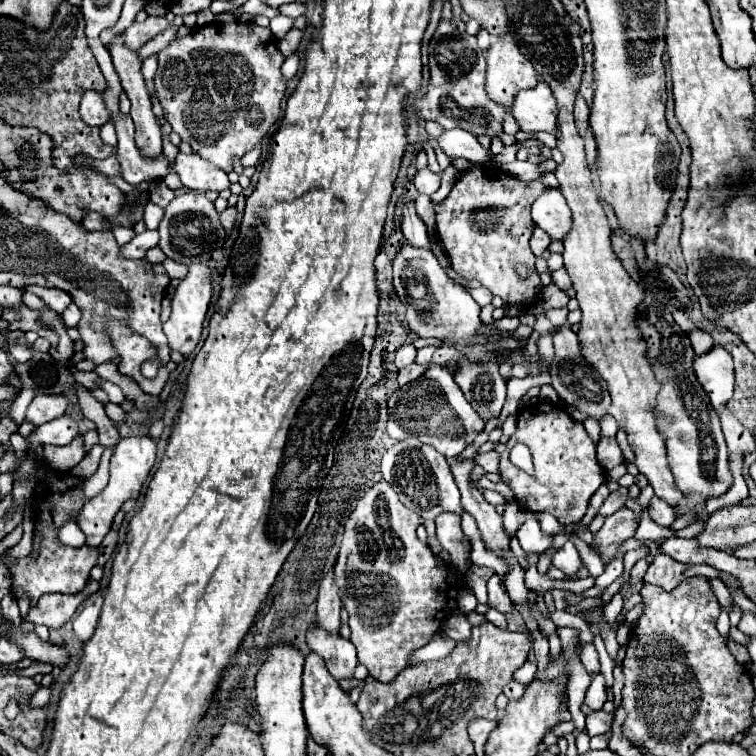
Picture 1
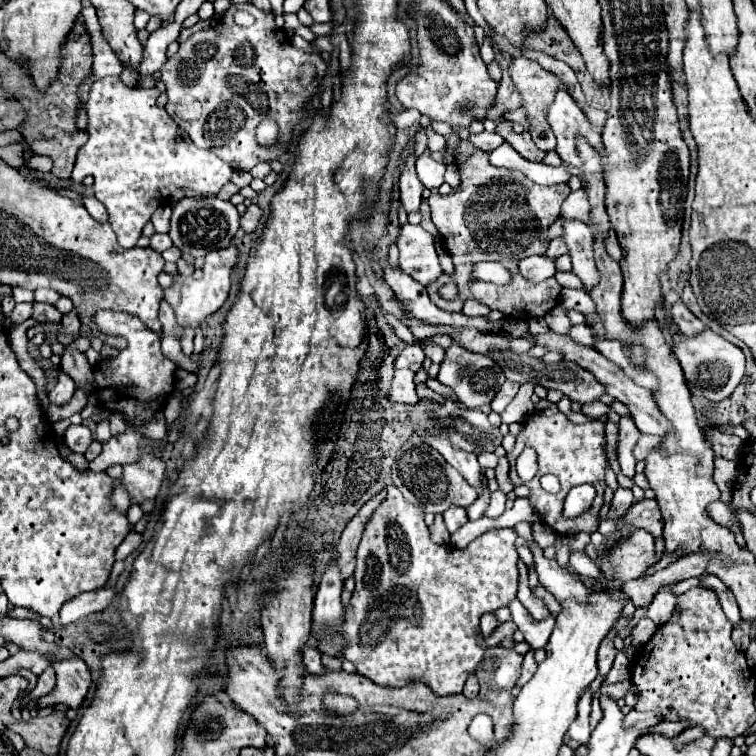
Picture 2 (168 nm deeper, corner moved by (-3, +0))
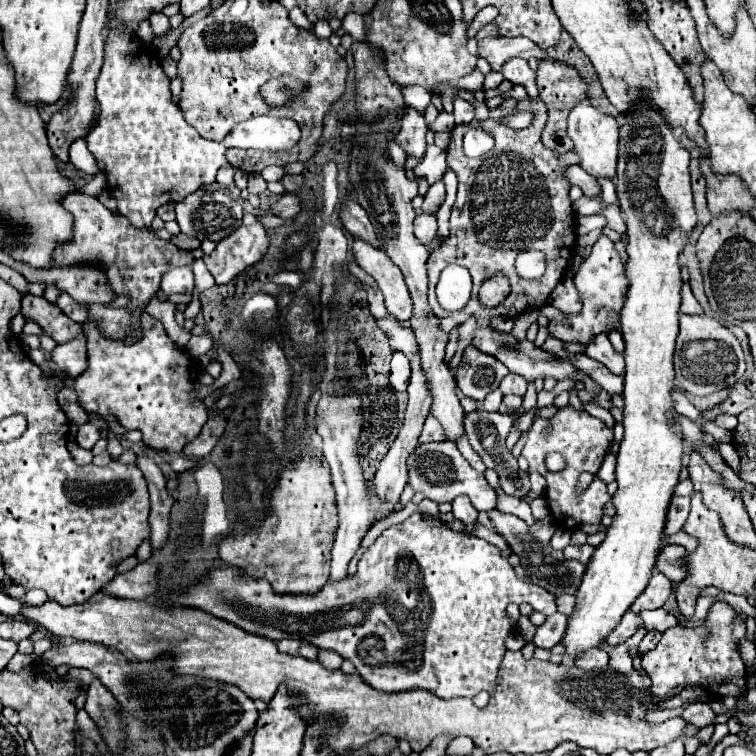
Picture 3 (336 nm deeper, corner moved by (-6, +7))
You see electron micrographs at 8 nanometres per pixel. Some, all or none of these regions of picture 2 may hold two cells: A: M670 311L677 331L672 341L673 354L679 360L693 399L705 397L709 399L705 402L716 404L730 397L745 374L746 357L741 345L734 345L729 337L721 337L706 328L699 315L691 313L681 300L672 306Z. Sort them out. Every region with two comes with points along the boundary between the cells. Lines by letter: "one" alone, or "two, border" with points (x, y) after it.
A: two, border (706, 329), (696, 335), (677, 333)

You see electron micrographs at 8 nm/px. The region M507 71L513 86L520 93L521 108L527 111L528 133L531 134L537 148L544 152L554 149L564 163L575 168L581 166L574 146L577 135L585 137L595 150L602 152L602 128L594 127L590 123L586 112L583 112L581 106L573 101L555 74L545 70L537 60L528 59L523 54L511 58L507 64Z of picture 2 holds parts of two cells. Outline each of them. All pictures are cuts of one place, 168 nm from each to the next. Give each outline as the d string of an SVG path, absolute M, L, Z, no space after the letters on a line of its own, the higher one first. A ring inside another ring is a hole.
M523 54L514 56L507 64L507 71L513 86L517 88L518 93L522 99L521 108L527 111L527 121L529 122L528 133L535 142L535 146L544 152L555 150L556 140L554 133L550 130L546 119L546 107L553 101L555 93L559 89L564 89L563 84L555 76L555 74L547 71L544 67L537 62L537 60L528 59Z
M566 88L559 89L555 93L553 101L546 107L546 119L556 140L555 151L557 151L557 154L564 163L575 168L581 166L581 161L578 159L578 153L576 153L576 147L574 146L574 140L576 140L577 135L585 137L585 140L592 147L595 147L595 150L602 152L602 128L594 127L590 123L588 117L586 117L586 112L583 112L581 106L576 101L573 101Z

